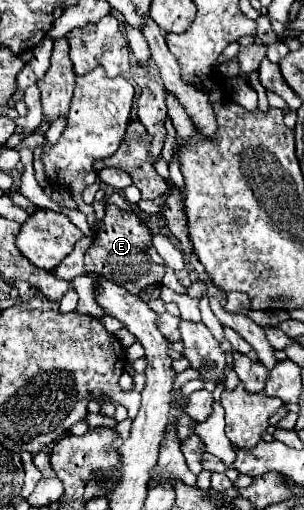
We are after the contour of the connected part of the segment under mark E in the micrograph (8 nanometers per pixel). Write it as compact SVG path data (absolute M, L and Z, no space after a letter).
M106 205L106 217L102 219L100 229L92 247L86 251L84 261L88 271L102 273L108 281L122 285L126 291L140 293L150 285L160 285L164 277L164 265L158 265L150 259L148 249L152 247L152 229L134 213L128 213L116 205Z

